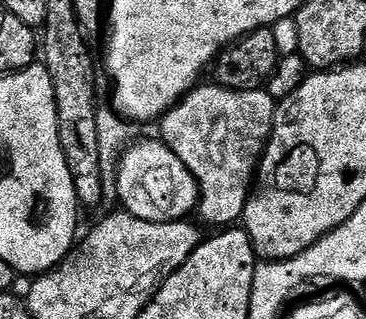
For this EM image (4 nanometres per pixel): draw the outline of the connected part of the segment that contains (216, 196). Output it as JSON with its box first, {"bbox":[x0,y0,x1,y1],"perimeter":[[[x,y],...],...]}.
{"bbox":[158,83,278,227],"perimeter":[[[215,83],[204,84],[197,84],[159,118],[158,137],[186,163],[200,185],[199,220],[205,226],[232,227],[244,216],[260,158],[272,134],[278,102],[264,87],[223,89]]]}

